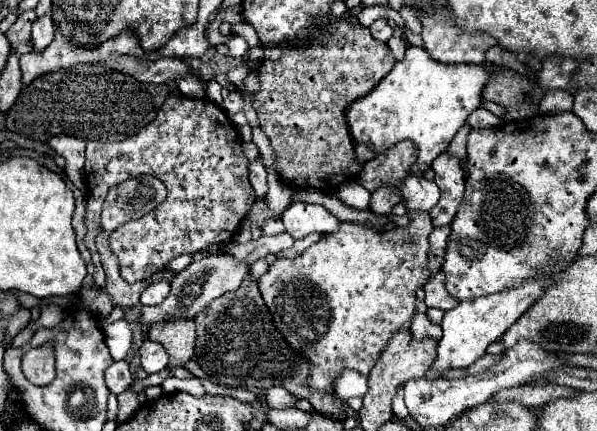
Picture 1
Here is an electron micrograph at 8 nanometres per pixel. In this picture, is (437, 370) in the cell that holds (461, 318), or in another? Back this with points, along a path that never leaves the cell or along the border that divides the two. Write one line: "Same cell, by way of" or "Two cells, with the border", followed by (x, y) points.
Same cell, by way of (444, 352)

